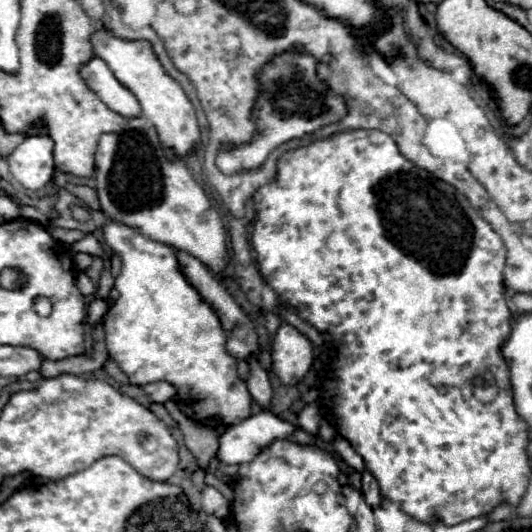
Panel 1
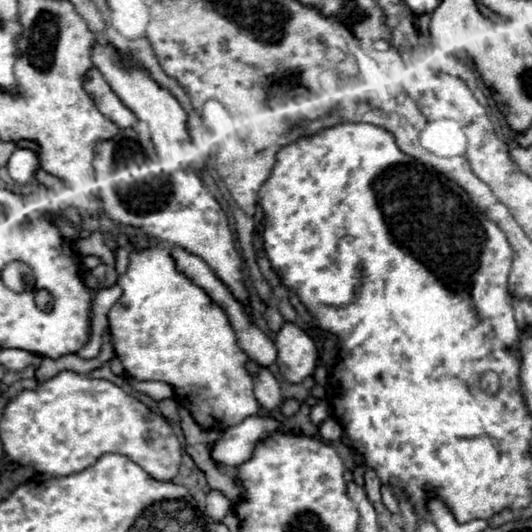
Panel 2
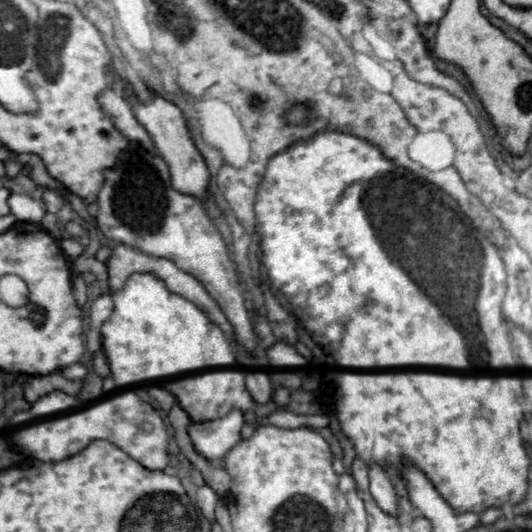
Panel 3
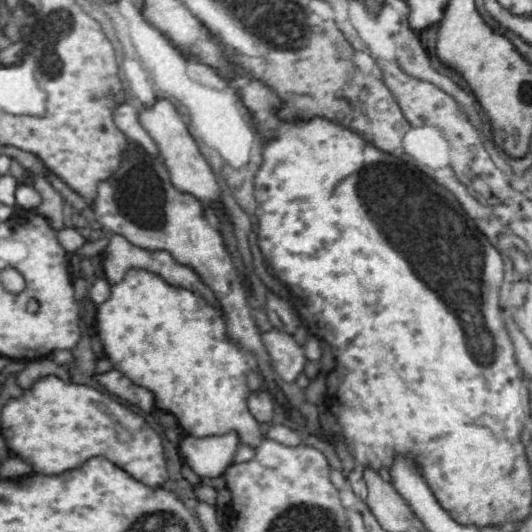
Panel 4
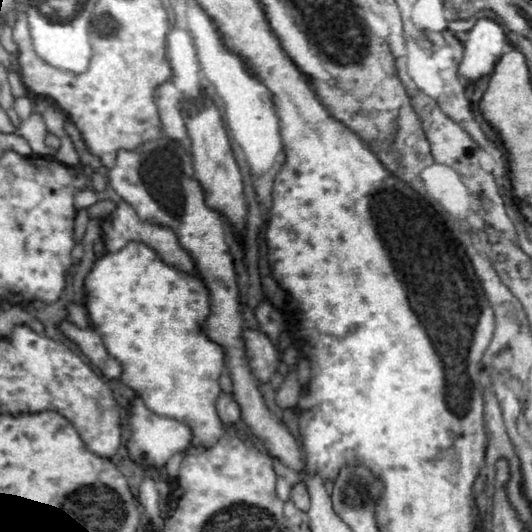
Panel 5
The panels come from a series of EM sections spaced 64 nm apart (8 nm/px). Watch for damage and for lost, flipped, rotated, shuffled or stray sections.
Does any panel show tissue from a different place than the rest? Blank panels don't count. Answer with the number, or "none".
none

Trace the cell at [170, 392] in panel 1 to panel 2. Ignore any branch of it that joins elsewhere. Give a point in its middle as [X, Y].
[158, 390]

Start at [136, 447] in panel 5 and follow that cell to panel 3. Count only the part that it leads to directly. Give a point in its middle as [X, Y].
[213, 440]

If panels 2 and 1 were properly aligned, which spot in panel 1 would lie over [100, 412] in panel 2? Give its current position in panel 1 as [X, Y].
[94, 415]

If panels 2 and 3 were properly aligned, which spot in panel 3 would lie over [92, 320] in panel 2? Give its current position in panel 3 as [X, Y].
[88, 337]

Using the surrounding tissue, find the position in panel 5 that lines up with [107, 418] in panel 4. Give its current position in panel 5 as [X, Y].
[76, 377]

